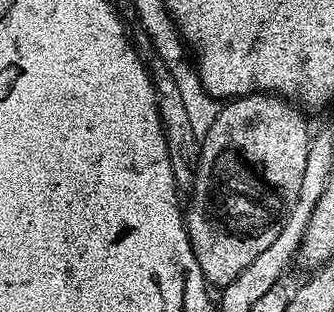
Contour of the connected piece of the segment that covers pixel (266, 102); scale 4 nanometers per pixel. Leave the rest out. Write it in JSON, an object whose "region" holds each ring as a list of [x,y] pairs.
{"region":[[[269,93],[235,97],[219,108],[216,121],[201,140],[196,183],[184,216],[207,286],[232,283],[280,235],[280,227],[300,195],[312,136],[297,111]]]}

